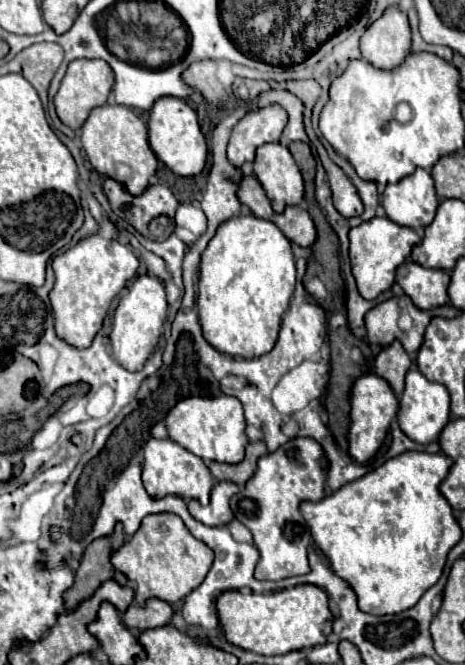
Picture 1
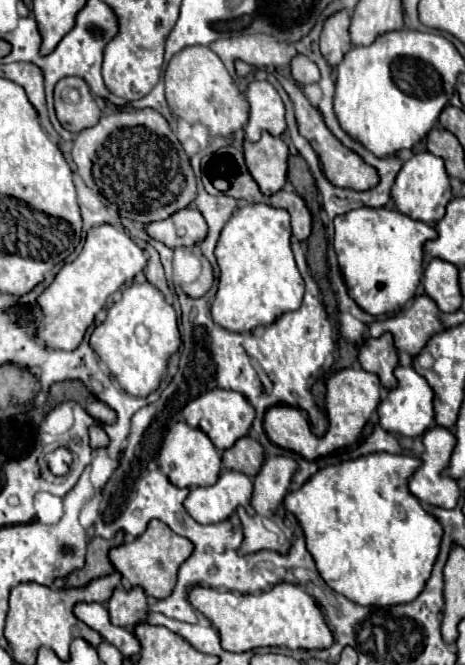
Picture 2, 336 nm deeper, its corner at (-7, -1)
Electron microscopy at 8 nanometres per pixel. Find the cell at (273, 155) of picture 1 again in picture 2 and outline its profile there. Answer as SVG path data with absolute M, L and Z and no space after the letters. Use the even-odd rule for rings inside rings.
M263 132L259 142L243 142L243 156L249 174L265 196L271 196L287 182L287 144L281 138Z

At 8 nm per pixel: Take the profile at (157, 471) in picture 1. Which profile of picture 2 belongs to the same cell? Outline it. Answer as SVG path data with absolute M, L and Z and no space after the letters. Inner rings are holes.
M177 422L175 426L171 426L163 440L159 452L159 466L167 474L167 478L179 488L211 486L219 478L221 456L205 432L201 432L199 428L191 428L187 422Z

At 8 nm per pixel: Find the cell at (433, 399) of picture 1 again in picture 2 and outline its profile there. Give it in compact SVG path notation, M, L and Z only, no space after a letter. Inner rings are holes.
M397 366L393 374L397 378L397 386L393 390L389 390L389 394L377 406L379 424L387 432L417 438L433 426L435 412L433 412L433 404L431 404L431 400L433 400L431 388L427 388L427 380L423 380L423 376L419 376L411 366L409 368Z

